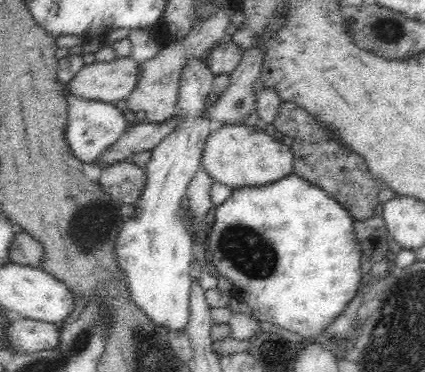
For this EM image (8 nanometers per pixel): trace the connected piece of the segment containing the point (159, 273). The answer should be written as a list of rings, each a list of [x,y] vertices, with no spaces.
[[[194,58],[184,66],[180,78],[180,89],[178,103],[181,106],[183,124],[169,134],[153,152],[147,163],[146,186],[141,196],[134,202],[133,214],[126,216],[121,230],[113,238],[113,249],[118,261],[119,269],[125,281],[125,287],[129,291],[131,300],[139,307],[157,326],[167,326],[169,330],[185,330],[187,318],[189,318],[189,294],[191,288],[191,276],[189,266],[193,263],[193,254],[190,230],[184,225],[181,199],[187,195],[189,184],[198,174],[202,153],[209,133],[214,132],[216,126],[211,120],[204,118],[205,100],[211,93],[213,84],[213,73],[207,69],[202,58]]]

